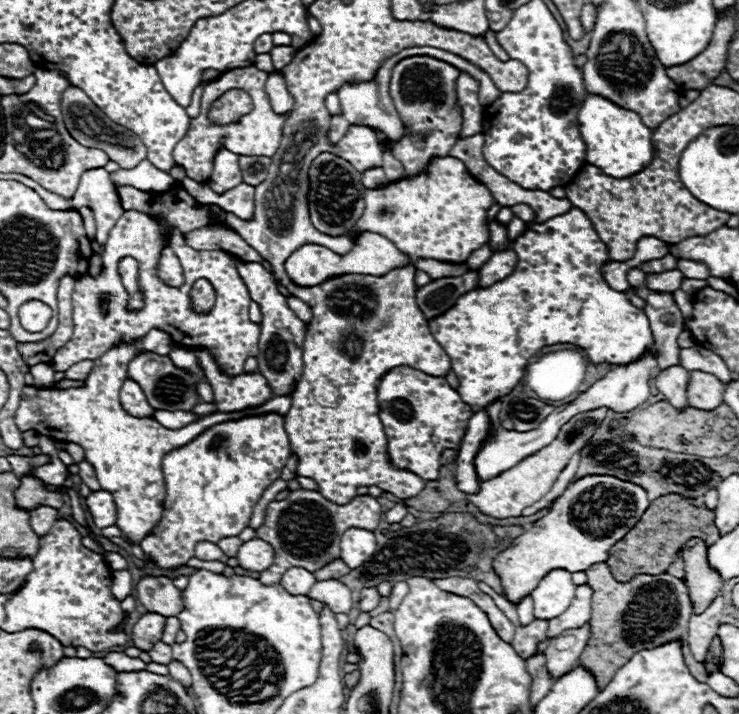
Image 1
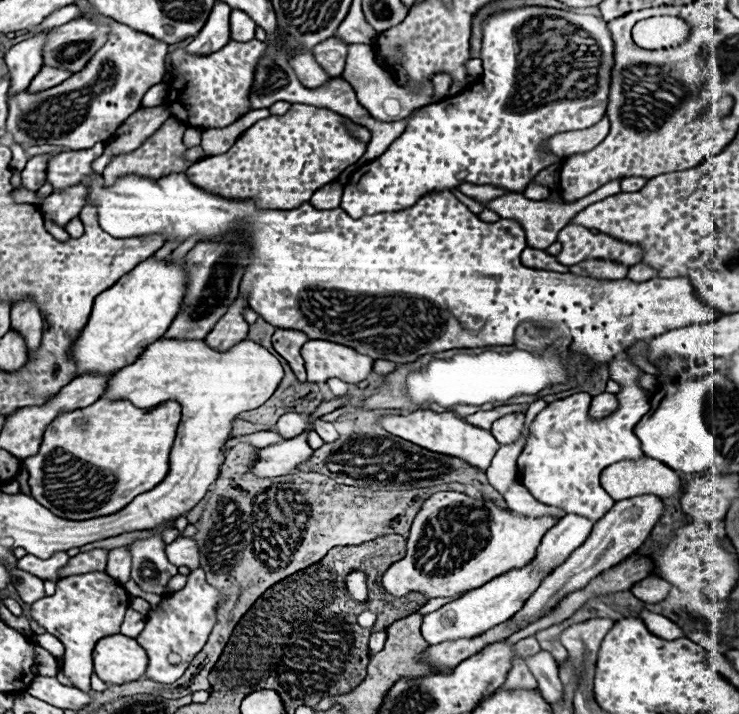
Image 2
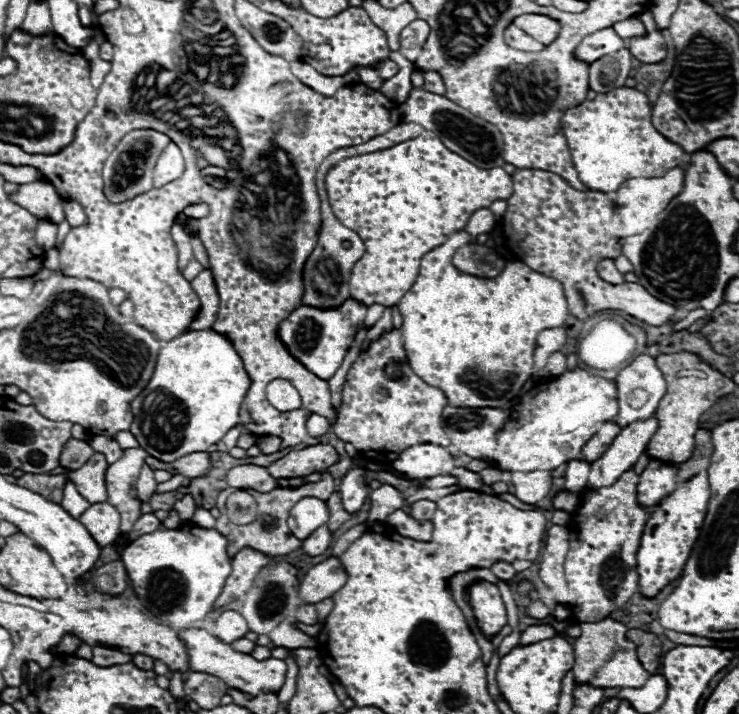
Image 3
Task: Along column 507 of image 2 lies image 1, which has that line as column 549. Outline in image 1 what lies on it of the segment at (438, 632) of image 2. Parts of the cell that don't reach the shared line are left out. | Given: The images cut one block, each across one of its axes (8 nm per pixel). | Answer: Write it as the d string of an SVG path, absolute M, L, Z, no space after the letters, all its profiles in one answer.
M554 570L544 576L544 580L530 594L534 602L534 616L540 620L552 620L560 616L572 602L576 586L572 584L572 574L566 570Z

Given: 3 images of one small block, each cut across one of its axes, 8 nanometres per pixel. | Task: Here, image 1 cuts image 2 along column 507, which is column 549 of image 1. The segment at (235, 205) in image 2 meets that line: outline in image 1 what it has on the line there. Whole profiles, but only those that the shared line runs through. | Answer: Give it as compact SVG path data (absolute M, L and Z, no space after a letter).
M578 208L550 218L544 224L526 226L512 250L518 256L518 264L508 278L492 284L490 288L476 288L474 292L460 296L458 304L454 304L450 312L428 322L434 340L442 344L452 360L452 372L460 380L460 386L456 388L458 394L474 408L474 412L486 408L496 398L510 394L512 388L522 380L528 358L544 346L572 344L582 348L592 364L610 366L636 362L646 350L650 350L650 354L656 358L656 344L648 316L644 310L636 308L624 292L610 288L604 280L602 266L610 262L608 246L598 238L592 222Z

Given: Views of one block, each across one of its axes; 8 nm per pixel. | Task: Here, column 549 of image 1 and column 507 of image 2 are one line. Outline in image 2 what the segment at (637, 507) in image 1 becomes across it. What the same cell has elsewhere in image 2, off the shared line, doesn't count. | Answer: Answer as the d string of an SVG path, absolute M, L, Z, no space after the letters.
M436 492L430 496L420 514L414 518L410 528L406 556L392 564L380 578L380 586L390 596L406 596L410 592L420 592L426 598L452 598L468 590L480 588L496 576L502 576L510 570L524 568L536 554L536 548L548 528L556 524L558 518L544 516L540 520L528 520L526 516L516 516L512 512L500 510L490 498L474 500L462 492Z

